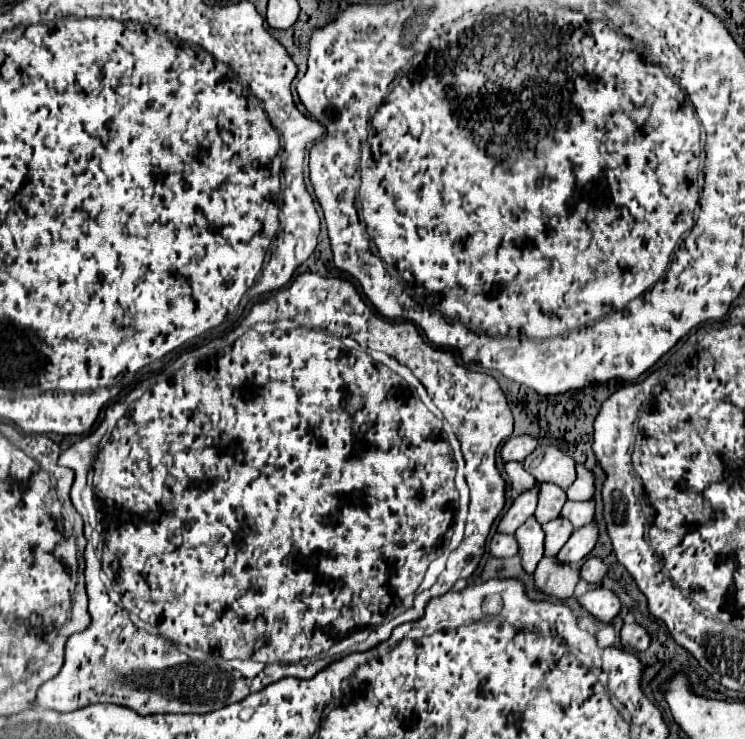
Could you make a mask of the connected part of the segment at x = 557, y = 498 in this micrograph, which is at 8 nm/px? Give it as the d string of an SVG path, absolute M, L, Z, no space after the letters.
M542 483L540 485L540 499L538 499L538 507L534 517L538 519L538 523L548 523L552 519L556 519L560 515L562 505L566 503L566 491L552 485L552 483Z

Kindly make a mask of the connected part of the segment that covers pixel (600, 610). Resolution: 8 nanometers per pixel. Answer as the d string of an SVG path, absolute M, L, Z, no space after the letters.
M592 589L578 597L580 605L590 611L596 619L610 623L622 609L618 597L610 589Z

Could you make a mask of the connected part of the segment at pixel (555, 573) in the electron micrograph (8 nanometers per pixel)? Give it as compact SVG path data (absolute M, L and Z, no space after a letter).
M542 557L538 569L534 571L534 579L540 591L554 595L558 599L566 599L574 593L580 575L574 567L560 563L556 557Z

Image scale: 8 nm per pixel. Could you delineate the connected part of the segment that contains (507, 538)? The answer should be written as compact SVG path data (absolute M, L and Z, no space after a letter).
M496 533L492 537L490 543L490 551L494 557L512 557L518 553L518 543L514 535L504 535L504 533Z

